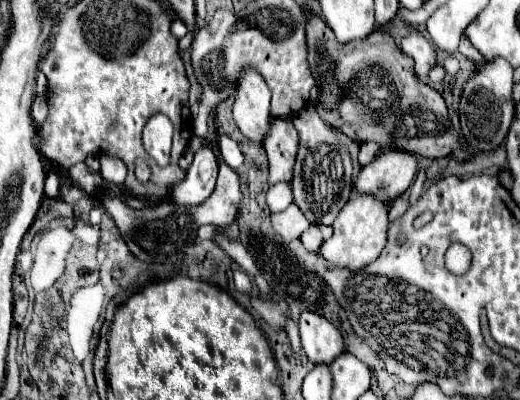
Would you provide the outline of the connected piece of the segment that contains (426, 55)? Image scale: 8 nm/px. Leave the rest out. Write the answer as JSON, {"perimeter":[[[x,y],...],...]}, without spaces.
{"perimeter":[[[412,32],[410,36],[406,36],[400,44],[402,52],[412,56],[414,58],[414,70],[418,74],[420,80],[426,80],[428,78],[428,72],[434,68],[436,64],[436,50],[434,46],[418,32]]]}

